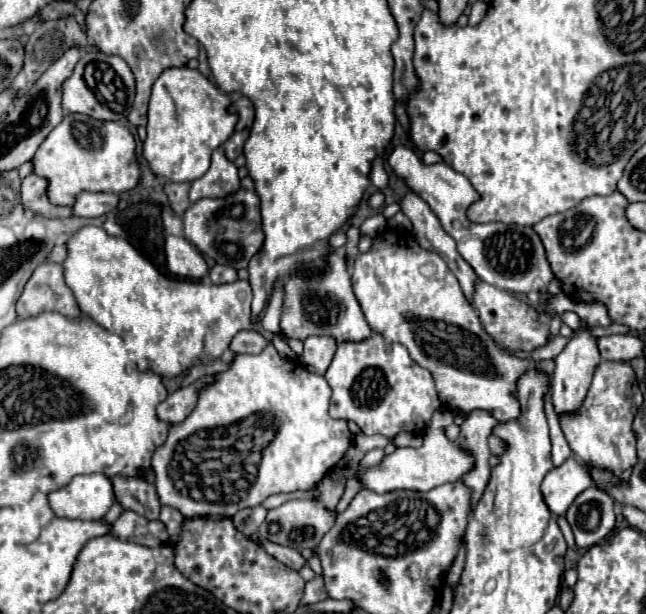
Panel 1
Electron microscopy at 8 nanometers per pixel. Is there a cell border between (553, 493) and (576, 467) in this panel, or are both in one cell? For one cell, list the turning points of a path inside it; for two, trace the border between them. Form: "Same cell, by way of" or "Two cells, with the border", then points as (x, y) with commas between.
Same cell, by way of (566, 484)

